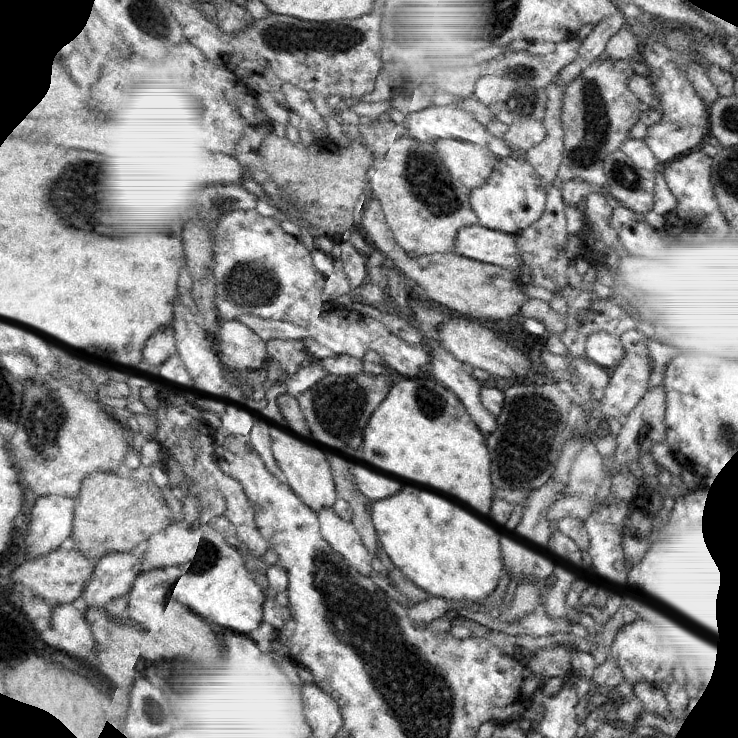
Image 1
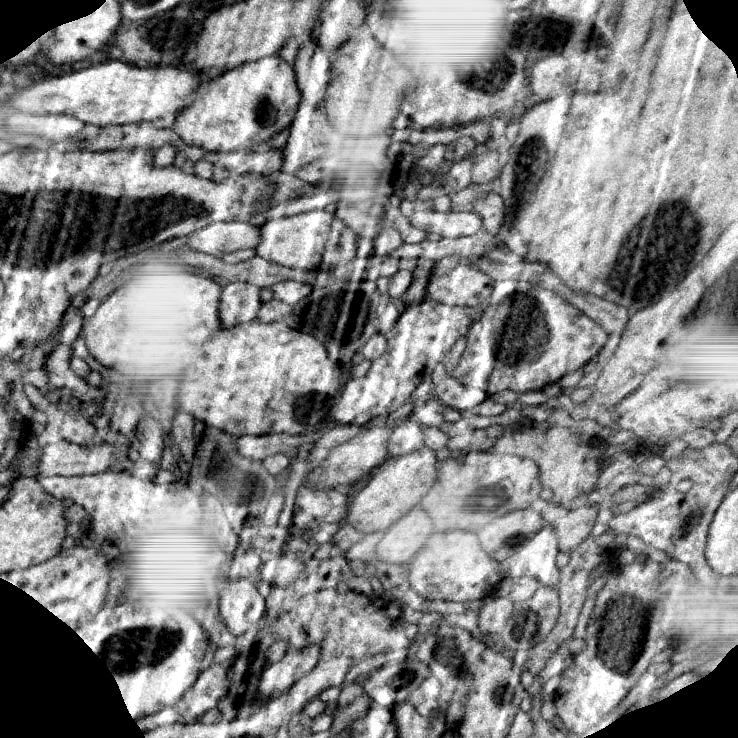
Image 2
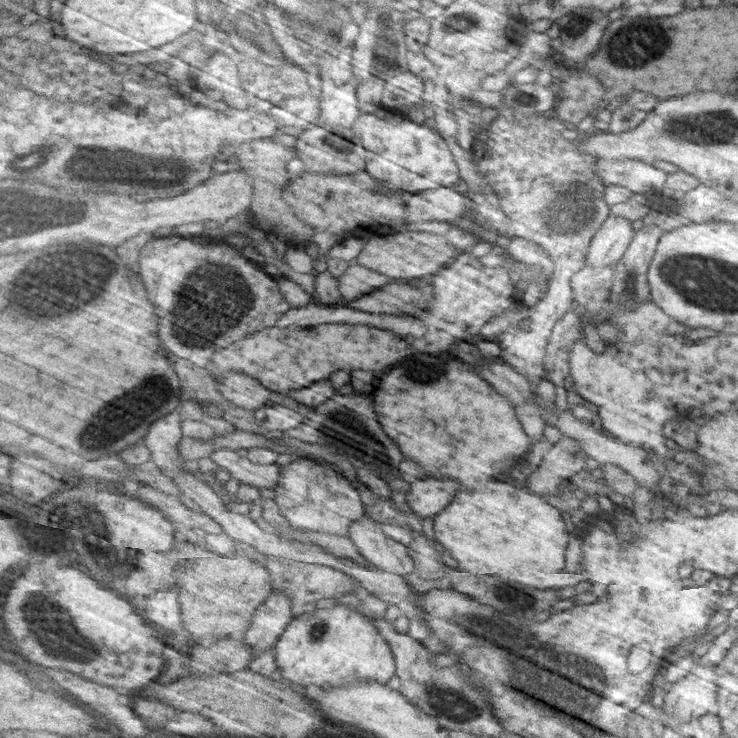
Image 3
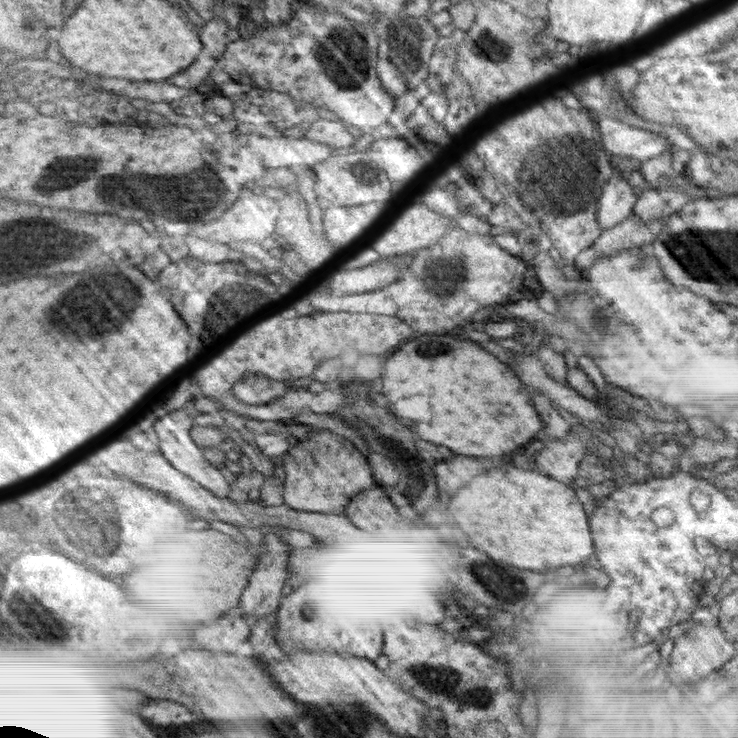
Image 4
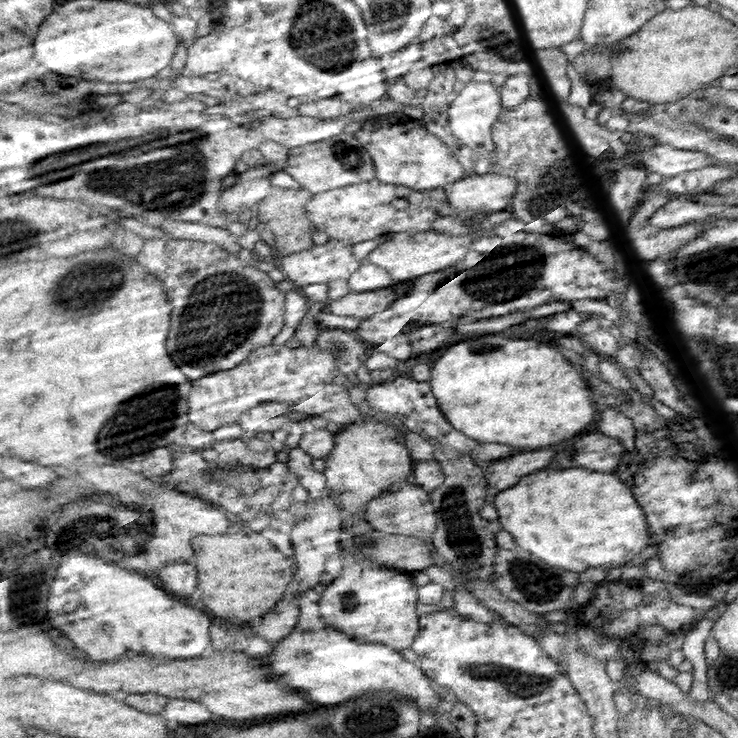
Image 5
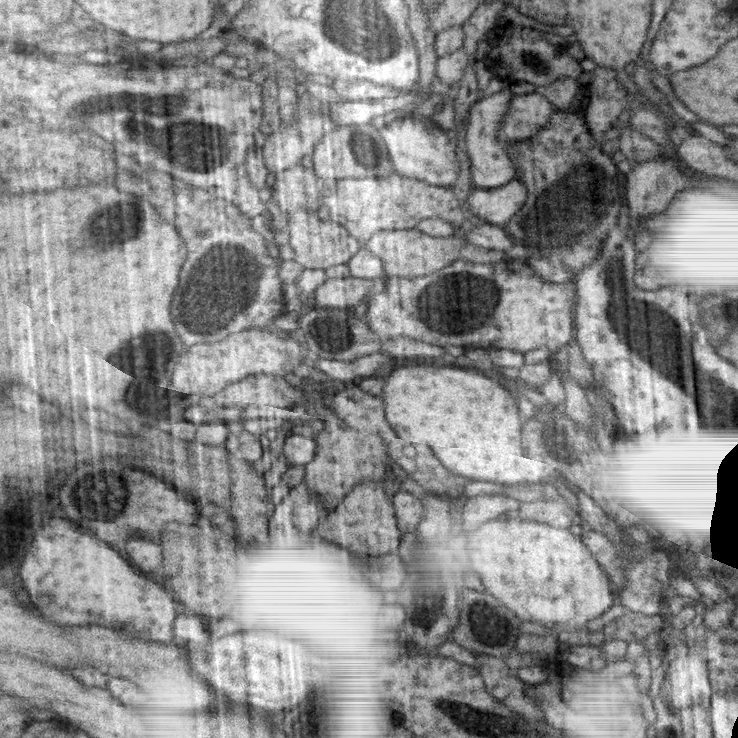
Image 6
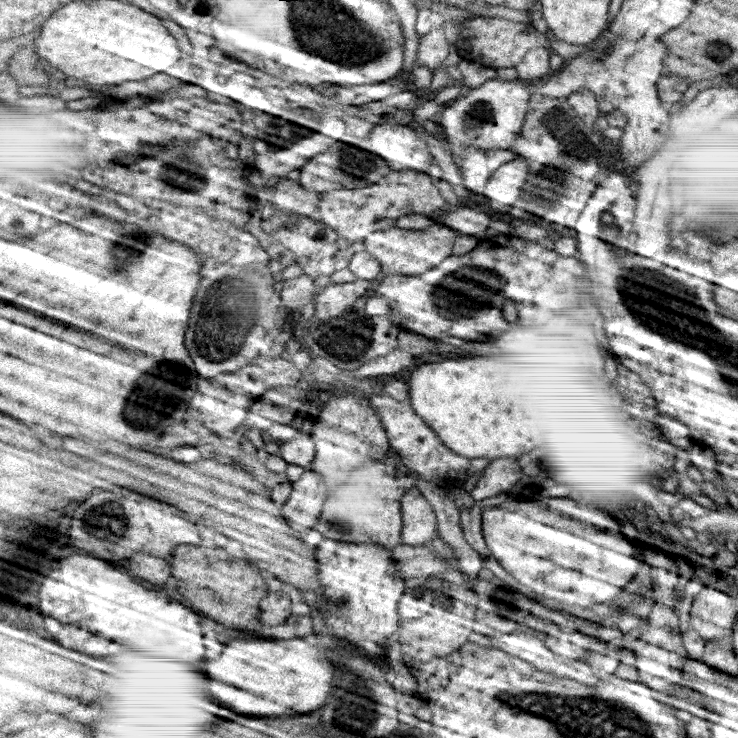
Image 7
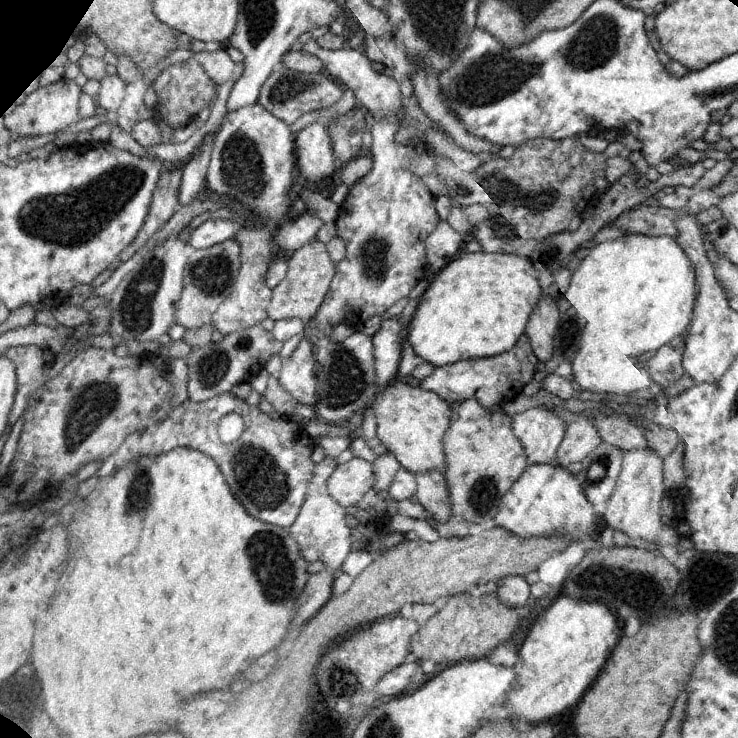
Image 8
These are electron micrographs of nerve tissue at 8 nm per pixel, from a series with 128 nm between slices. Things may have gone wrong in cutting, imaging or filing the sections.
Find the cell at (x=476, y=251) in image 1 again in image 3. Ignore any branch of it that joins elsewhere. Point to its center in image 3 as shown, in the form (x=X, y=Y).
(x=445, y=205)

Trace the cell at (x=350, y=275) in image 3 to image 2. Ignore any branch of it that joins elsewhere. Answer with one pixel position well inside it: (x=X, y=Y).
(x=406, y=436)

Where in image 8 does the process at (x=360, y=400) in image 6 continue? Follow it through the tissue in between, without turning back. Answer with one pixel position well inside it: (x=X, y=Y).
(x=503, y=377)

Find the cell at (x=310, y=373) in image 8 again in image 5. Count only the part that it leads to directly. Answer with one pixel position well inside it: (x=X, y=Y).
(x=364, y=305)

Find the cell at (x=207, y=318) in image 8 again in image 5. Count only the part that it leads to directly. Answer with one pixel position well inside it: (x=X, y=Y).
(x=343, y=161)

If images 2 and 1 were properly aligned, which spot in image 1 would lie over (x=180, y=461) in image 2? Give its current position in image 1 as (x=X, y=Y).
(x=541, y=488)

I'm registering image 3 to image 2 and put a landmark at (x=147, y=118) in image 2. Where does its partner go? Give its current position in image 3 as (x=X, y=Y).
(x=411, y=706)

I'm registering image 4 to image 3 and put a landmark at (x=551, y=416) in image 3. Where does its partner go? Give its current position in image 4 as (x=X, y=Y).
(x=560, y=396)

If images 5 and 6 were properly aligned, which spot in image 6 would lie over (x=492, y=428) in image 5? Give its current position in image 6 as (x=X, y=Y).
(x=465, y=464)

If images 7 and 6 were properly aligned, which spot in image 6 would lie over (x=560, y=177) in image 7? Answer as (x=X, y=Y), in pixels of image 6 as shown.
(x=569, y=200)

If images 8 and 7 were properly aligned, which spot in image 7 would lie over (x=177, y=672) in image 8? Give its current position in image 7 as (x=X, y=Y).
(x=17, y=373)

